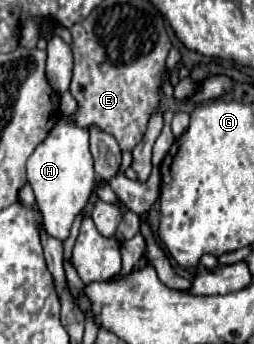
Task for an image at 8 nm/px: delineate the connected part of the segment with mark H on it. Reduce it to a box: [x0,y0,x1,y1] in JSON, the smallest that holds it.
[28,118,96,242]

